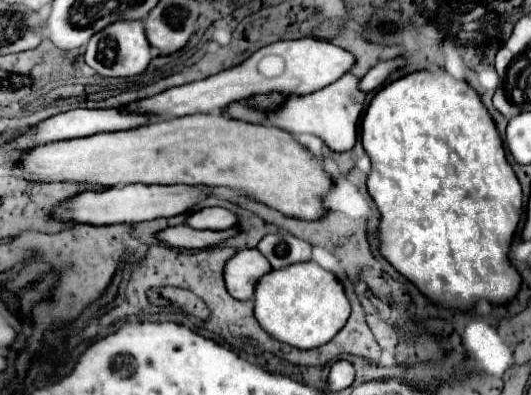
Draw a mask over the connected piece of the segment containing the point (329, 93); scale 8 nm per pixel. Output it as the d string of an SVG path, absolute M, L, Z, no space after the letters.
M344 74L330 86L308 94L308 96L288 96L284 104L264 110L264 108L252 108L248 102L230 102L224 108L220 108L220 114L236 120L244 120L250 124L266 124L276 126L294 134L314 134L318 136L334 152L346 152L356 144L356 124L360 118L360 112L364 108L366 94L358 90L358 78L352 74Z

